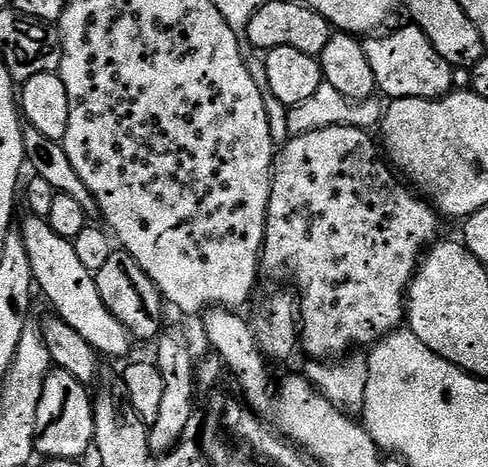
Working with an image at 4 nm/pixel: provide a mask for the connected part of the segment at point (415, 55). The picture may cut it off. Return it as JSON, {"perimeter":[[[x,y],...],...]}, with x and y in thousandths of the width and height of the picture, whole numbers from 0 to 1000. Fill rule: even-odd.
{"perimeter":[[[848,51],[834,54],[816,58],[805,73],[781,71],[746,90],[750,128],[758,128],[773,195],[795,214],[908,210],[910,203],[928,199],[928,141],[906,128],[906,120],[898,120],[898,109],[889,105],[889,94],[881,94],[873,69],[865,69]]]}

